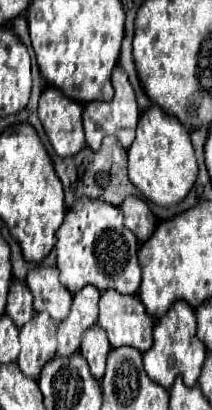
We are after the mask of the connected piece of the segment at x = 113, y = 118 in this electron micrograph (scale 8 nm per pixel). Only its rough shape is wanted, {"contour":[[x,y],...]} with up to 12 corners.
{"contour":[[112,70],[110,104],[84,106],[86,144],[98,150],[104,136],[124,148],[140,118],[126,72]]}

